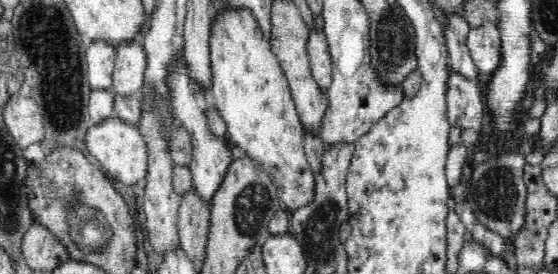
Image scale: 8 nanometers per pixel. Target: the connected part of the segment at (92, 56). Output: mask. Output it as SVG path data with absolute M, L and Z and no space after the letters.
M104 40L90 41L87 64L90 88L92 91L111 90L115 70L116 47Z

